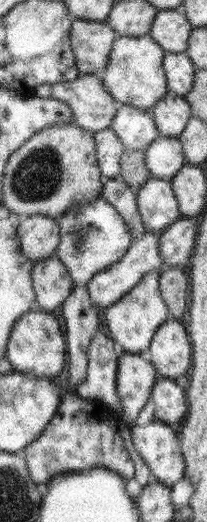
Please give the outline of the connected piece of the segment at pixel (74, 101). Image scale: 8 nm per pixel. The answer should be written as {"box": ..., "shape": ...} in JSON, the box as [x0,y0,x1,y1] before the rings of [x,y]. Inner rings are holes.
{"box":[34,73,121,132],"shape":[[[81,73],[74,81],[61,82],[56,84],[41,84],[34,94],[39,98],[53,98],[63,102],[71,108],[73,120],[83,130],[87,132],[99,132],[110,128],[113,117],[121,103],[117,103],[105,89],[102,80],[97,76]]]}

